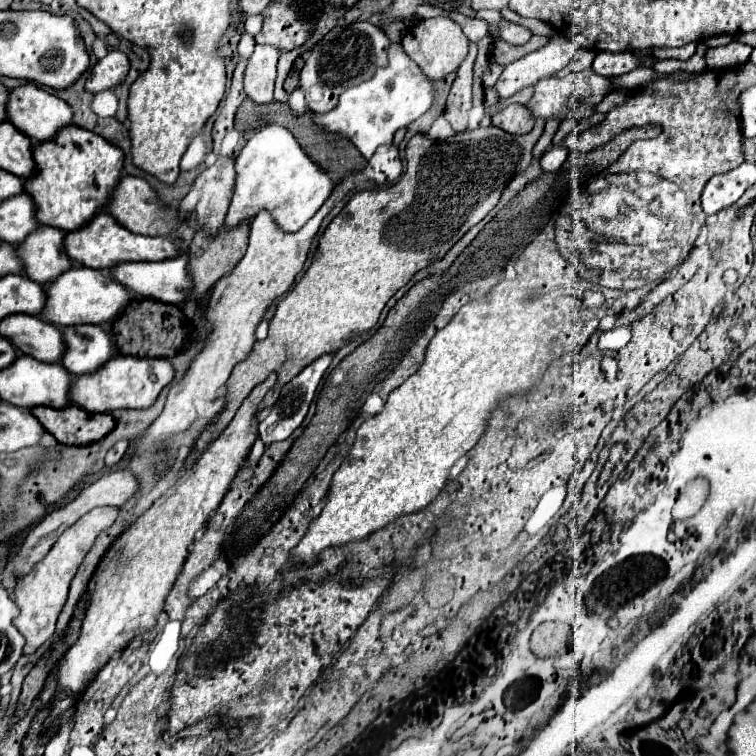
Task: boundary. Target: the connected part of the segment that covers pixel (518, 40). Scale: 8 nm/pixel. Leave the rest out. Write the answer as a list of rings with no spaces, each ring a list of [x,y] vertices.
[[[505,21],[505,23],[501,23],[497,39],[503,39],[503,41],[507,41],[511,45],[525,45],[531,39],[531,31],[521,27],[521,25]]]

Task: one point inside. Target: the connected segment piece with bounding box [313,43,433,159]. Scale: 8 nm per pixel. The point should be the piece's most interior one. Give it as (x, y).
(368, 115)

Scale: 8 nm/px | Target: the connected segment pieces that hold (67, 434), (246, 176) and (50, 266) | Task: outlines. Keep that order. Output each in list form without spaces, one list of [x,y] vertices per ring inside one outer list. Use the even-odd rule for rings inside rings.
[[[77,405],[63,407],[63,411],[55,411],[51,407],[33,407],[31,413],[39,419],[39,423],[43,423],[47,433],[65,445],[87,445],[101,441],[115,427],[111,415],[87,413]]]
[[[281,125],[257,129],[235,157],[235,171],[237,185],[225,215],[225,229],[251,223],[259,211],[269,211],[281,231],[295,233],[319,211],[333,191],[331,177],[305,155],[297,139]]]
[[[39,227],[33,235],[19,243],[19,255],[23,255],[25,275],[35,283],[49,283],[61,273],[73,267],[73,261],[63,249],[65,233],[55,227]]]

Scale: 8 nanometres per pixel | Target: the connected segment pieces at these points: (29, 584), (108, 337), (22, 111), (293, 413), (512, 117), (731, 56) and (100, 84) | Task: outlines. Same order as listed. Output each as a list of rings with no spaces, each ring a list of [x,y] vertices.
[[[97,507],[97,509],[91,509],[89,513],[85,513],[75,525],[71,525],[69,529],[63,531],[63,535],[55,541],[55,545],[51,547],[47,557],[43,557],[31,569],[29,575],[23,575],[17,579],[17,587],[15,587],[13,595],[15,595],[15,601],[17,601],[21,613],[15,617],[15,627],[21,631],[21,635],[27,641],[25,643],[27,655],[35,653],[53,635],[57,617],[67,601],[71,579],[75,577],[87,551],[93,547],[95,537],[117,519],[117,511],[119,511],[117,507]]]
[[[95,325],[63,327],[63,341],[67,343],[67,353],[63,355],[63,367],[73,375],[83,375],[97,371],[115,355],[113,335]]]
[[[25,83],[21,87],[11,89],[9,101],[7,101],[7,117],[11,123],[15,123],[15,127],[19,127],[19,131],[23,131],[23,135],[31,137],[33,141],[49,141],[55,137],[59,127],[65,127],[71,123],[73,111],[63,99],[49,95],[47,91],[39,89],[35,83]]]
[[[327,353],[327,355],[319,357],[319,359],[315,359],[313,363],[309,363],[295,379],[291,379],[291,381],[281,389],[281,395],[279,395],[277,403],[275,403],[273,407],[265,409],[265,411],[259,415],[259,417],[261,417],[261,423],[259,423],[259,437],[263,439],[265,445],[271,445],[271,443],[275,443],[275,441],[287,439],[287,437],[303,423],[303,419],[305,419],[307,411],[309,411],[309,405],[311,405],[311,401],[313,401],[313,397],[315,397],[315,391],[317,391],[317,387],[319,387],[319,383],[321,383],[321,377],[323,377],[323,373],[327,371],[327,367],[331,365],[331,361],[333,361],[333,353]]]
[[[509,105],[507,109],[495,113],[491,123],[511,135],[527,135],[533,129],[531,115],[527,115],[523,105]]]
[[[729,43],[723,47],[715,47],[707,51],[707,67],[709,69],[721,69],[721,67],[731,67],[745,63],[751,55],[751,47],[745,43]]]
[[[109,51],[103,59],[97,61],[97,65],[93,67],[85,89],[89,93],[99,93],[105,89],[113,89],[115,85],[119,85],[129,71],[129,59],[125,53],[121,51]]]

